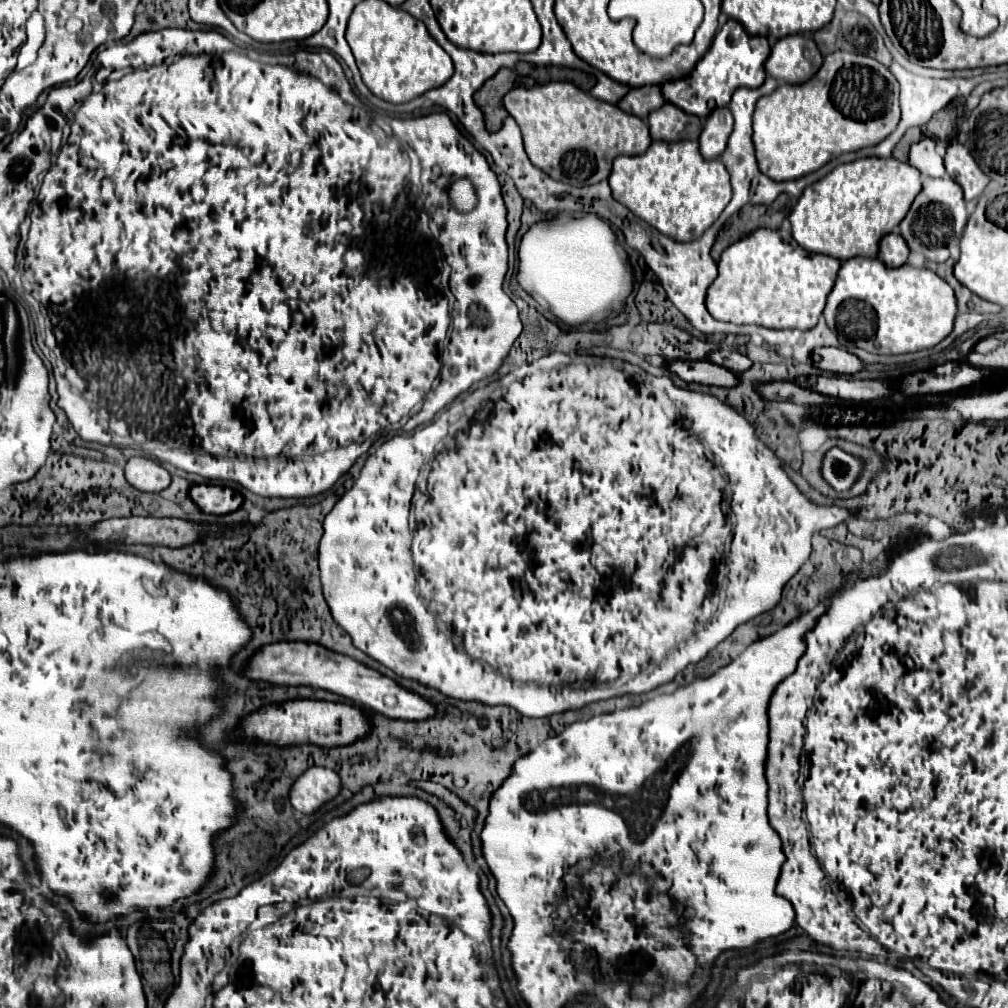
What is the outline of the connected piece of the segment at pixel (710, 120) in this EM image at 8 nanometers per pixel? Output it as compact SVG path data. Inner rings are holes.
M716 108L704 122L704 130L700 134L700 154L706 160L720 158L726 150L728 136L732 134L734 118L728 108Z

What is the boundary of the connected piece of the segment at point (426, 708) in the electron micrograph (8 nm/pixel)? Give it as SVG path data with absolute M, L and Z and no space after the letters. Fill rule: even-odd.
M278 642L264 646L252 660L246 670L248 678L254 680L268 680L272 684L288 684L288 686L312 686L330 690L334 694L340 694L354 704L360 704L364 708L370 708L382 716L398 718L398 720L426 720L430 716L430 704L422 700L420 696L400 688L394 680L388 676L382 676L380 672L356 662L350 656L332 652L320 644L302 644L302 642Z

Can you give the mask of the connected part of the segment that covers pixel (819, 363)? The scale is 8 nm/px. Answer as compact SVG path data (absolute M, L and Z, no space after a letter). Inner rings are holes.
M816 348L812 352L812 364L820 370L834 374L856 374L864 368L862 360L842 348Z

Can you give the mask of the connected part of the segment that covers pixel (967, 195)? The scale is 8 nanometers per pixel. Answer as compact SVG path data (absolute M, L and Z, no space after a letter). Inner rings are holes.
M960 142L950 144L944 156L944 164L946 164L946 172L962 186L964 200L980 198L990 178L980 170L980 166L976 164L976 160L972 158L966 146L962 146Z

